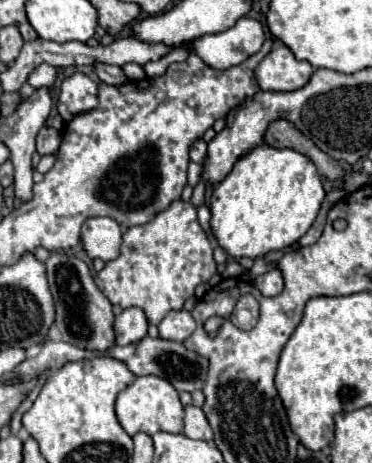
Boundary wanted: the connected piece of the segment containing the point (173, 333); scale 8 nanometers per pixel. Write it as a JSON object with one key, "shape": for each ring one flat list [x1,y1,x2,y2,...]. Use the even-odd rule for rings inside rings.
{"shape":[[182,309,182,311,170,311,162,323,158,325,162,339,172,339,172,341,184,341,188,339,194,329,196,329,196,321,192,317,190,311]]}

